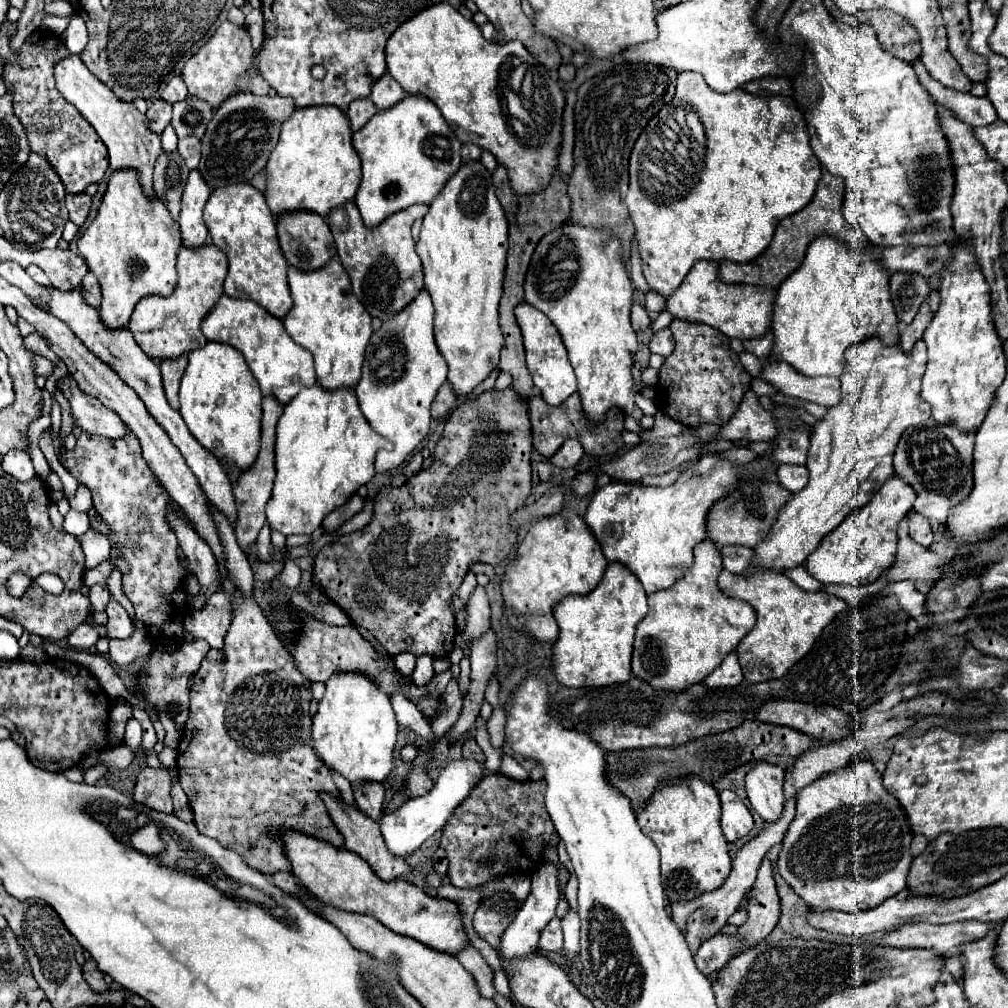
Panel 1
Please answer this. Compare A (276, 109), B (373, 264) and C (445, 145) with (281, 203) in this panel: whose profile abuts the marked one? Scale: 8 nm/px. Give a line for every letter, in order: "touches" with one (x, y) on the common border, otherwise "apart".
A: touches (279, 136)
B: touches (339, 206)
C: touches (360, 164)

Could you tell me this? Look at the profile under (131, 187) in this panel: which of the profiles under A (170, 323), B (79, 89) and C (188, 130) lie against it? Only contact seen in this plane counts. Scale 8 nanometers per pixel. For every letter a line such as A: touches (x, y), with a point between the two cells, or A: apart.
A: touches (155, 294)
B: touches (138, 181)
C: apart

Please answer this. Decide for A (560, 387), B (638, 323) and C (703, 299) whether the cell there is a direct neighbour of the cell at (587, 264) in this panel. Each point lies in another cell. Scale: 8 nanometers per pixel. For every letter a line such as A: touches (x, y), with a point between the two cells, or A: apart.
A: touches (560, 340)
B: touches (629, 318)
C: apart

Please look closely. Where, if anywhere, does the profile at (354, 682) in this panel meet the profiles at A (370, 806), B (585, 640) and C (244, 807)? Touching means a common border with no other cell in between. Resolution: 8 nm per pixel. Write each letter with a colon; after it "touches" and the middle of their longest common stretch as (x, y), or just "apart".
A: touches (369, 782)
B: apart
C: touches (314, 751)

